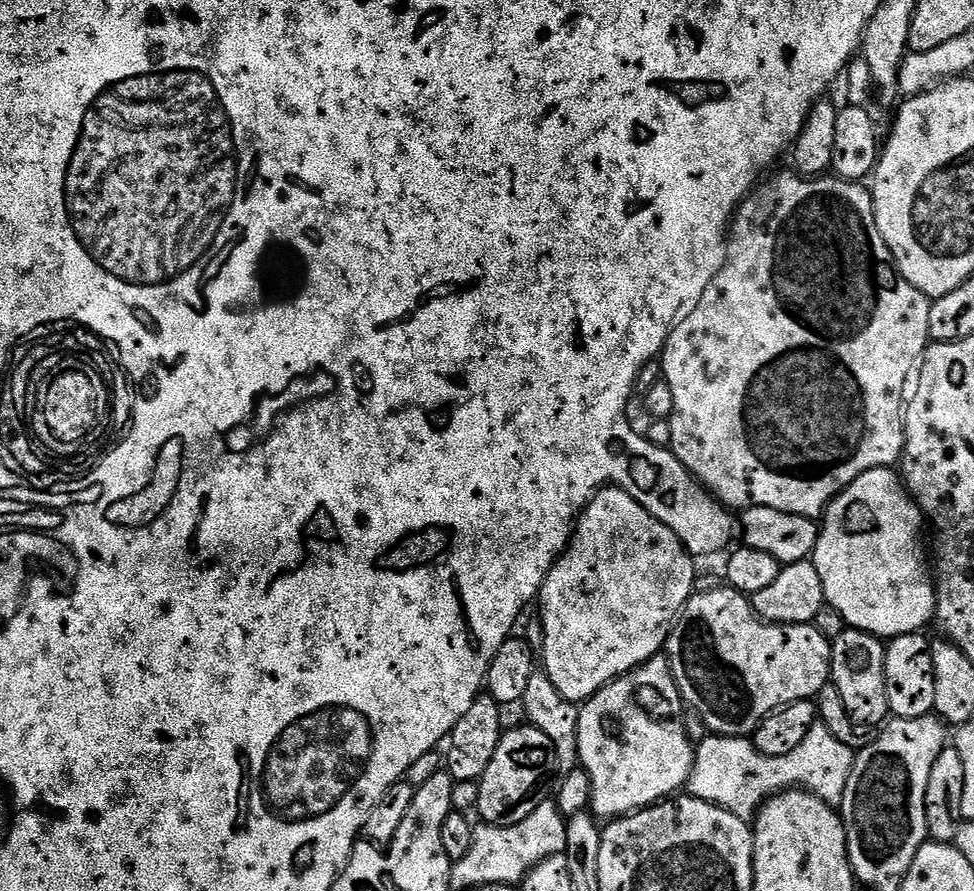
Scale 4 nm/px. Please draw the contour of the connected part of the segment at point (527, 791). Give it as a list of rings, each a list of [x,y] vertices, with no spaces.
[[[531,726],[507,729],[498,742],[498,750],[494,750],[494,758],[490,758],[490,766],[486,766],[486,774],[478,782],[480,793],[475,811],[480,812],[479,819],[505,828],[522,822],[522,818],[530,818],[549,795],[548,783],[557,768],[554,746],[542,730]]]

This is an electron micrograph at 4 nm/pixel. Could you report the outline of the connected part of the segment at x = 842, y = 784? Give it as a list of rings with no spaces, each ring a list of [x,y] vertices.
[[[823,722],[813,724],[812,729],[802,738],[802,742],[798,742],[798,746],[794,746],[794,750],[790,750],[790,754],[760,756],[757,759],[756,776],[732,776],[733,737],[717,736],[715,734],[708,734],[705,737],[705,740],[701,744],[697,743],[694,748],[692,769],[688,774],[686,785],[686,792],[689,796],[730,810],[738,818],[747,821],[751,821],[755,817],[756,813],[760,810],[760,805],[768,797],[790,788],[799,788],[805,792],[813,792],[815,796],[822,798],[827,804],[833,806],[838,806],[842,802],[844,791],[846,790],[846,782],[850,778],[854,750],[850,746],[846,746],[846,742],[838,742],[838,738],[834,738],[834,734],[830,734],[830,730]]]

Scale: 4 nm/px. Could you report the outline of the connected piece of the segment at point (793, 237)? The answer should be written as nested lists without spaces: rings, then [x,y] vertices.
[[[780,176],[776,180],[776,188],[780,192],[788,192],[788,197],[780,196],[777,200],[772,200],[768,204],[768,192],[761,186],[753,187],[752,191],[740,201],[740,207],[733,216],[731,225],[726,233],[726,259],[720,268],[720,273],[706,286],[704,292],[701,292],[694,306],[687,309],[686,315],[673,327],[669,332],[664,348],[660,351],[658,357],[658,365],[662,371],[663,380],[670,386],[670,394],[674,394],[674,406],[672,414],[666,421],[668,427],[668,440],[670,451],[678,458],[678,462],[682,462],[682,466],[691,474],[692,477],[699,480],[721,504],[729,509],[747,510],[750,508],[769,508],[770,510],[778,510],[786,514],[794,514],[795,516],[807,516],[809,518],[820,518],[824,515],[824,509],[832,503],[832,499],[843,490],[846,486],[850,486],[850,482],[854,482],[854,478],[858,478],[866,470],[874,470],[875,468],[892,468],[893,465],[904,455],[904,417],[902,415],[902,405],[906,400],[906,392],[904,396],[904,387],[909,387],[910,377],[913,375],[914,369],[919,365],[926,349],[930,344],[928,331],[930,330],[930,310],[932,309],[932,300],[926,294],[922,294],[922,290],[918,290],[914,286],[910,286],[910,282],[906,282],[903,276],[896,271],[895,263],[892,255],[888,253],[886,242],[882,238],[882,234],[876,225],[874,218],[874,210],[872,209],[871,191],[863,183],[853,182],[850,180],[840,180],[840,193],[837,196],[820,196],[824,192],[824,180],[820,178],[797,178],[792,176]]]

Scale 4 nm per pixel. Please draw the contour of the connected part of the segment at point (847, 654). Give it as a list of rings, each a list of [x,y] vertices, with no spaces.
[[[845,627],[837,640],[831,641],[832,671],[830,683],[838,690],[848,719],[861,726],[880,726],[889,719],[886,680],[884,678],[885,641],[857,628]]]

